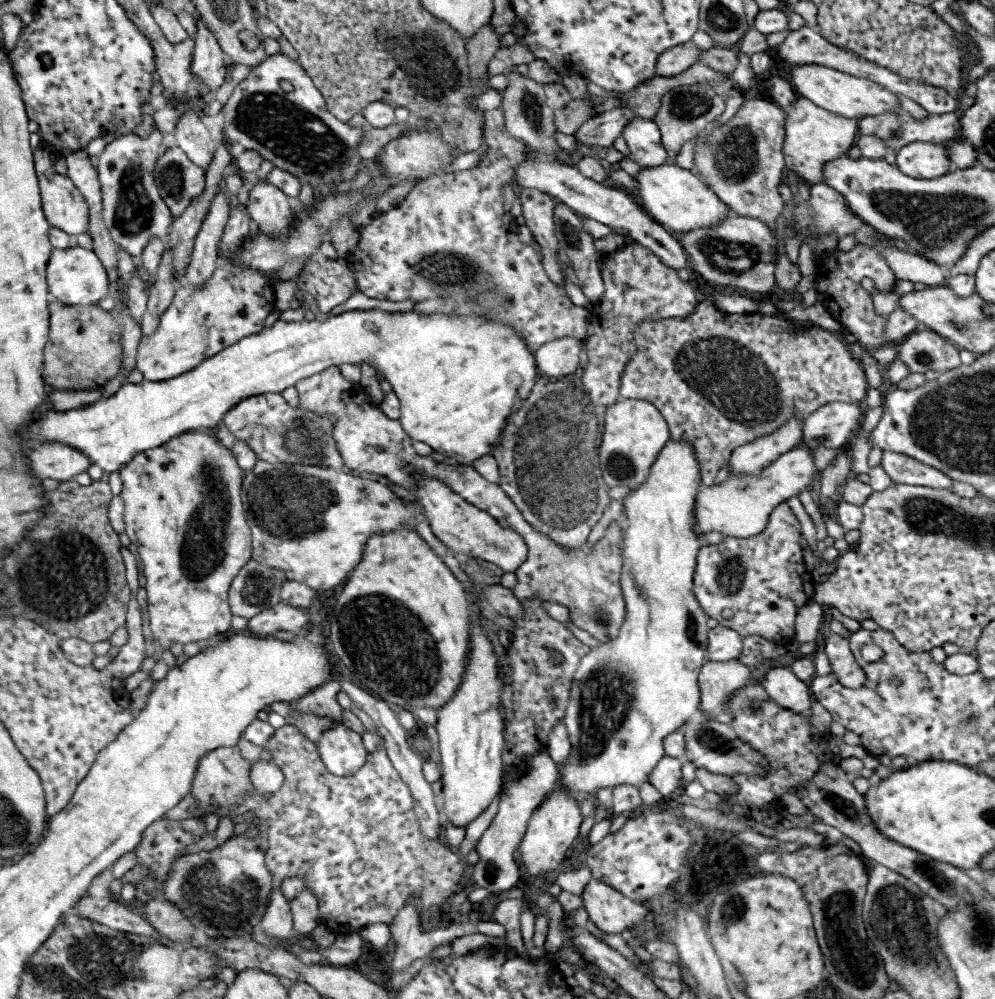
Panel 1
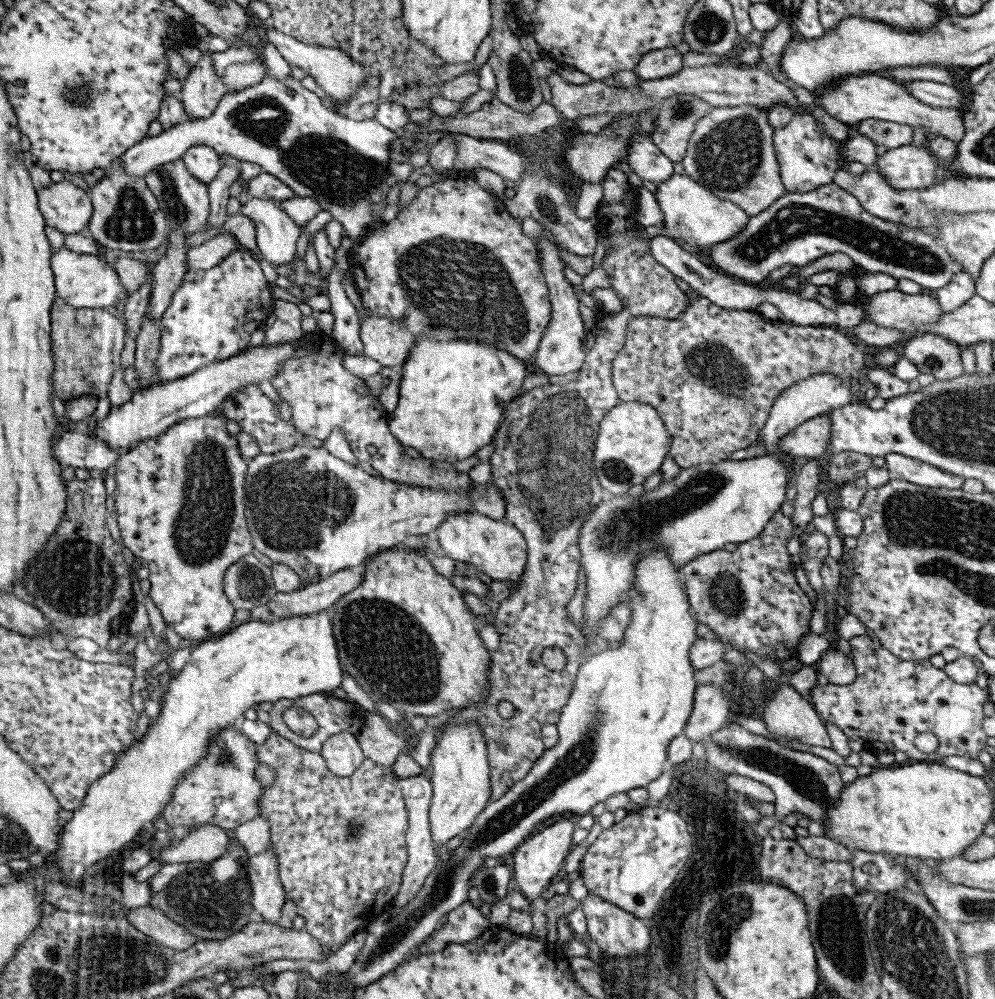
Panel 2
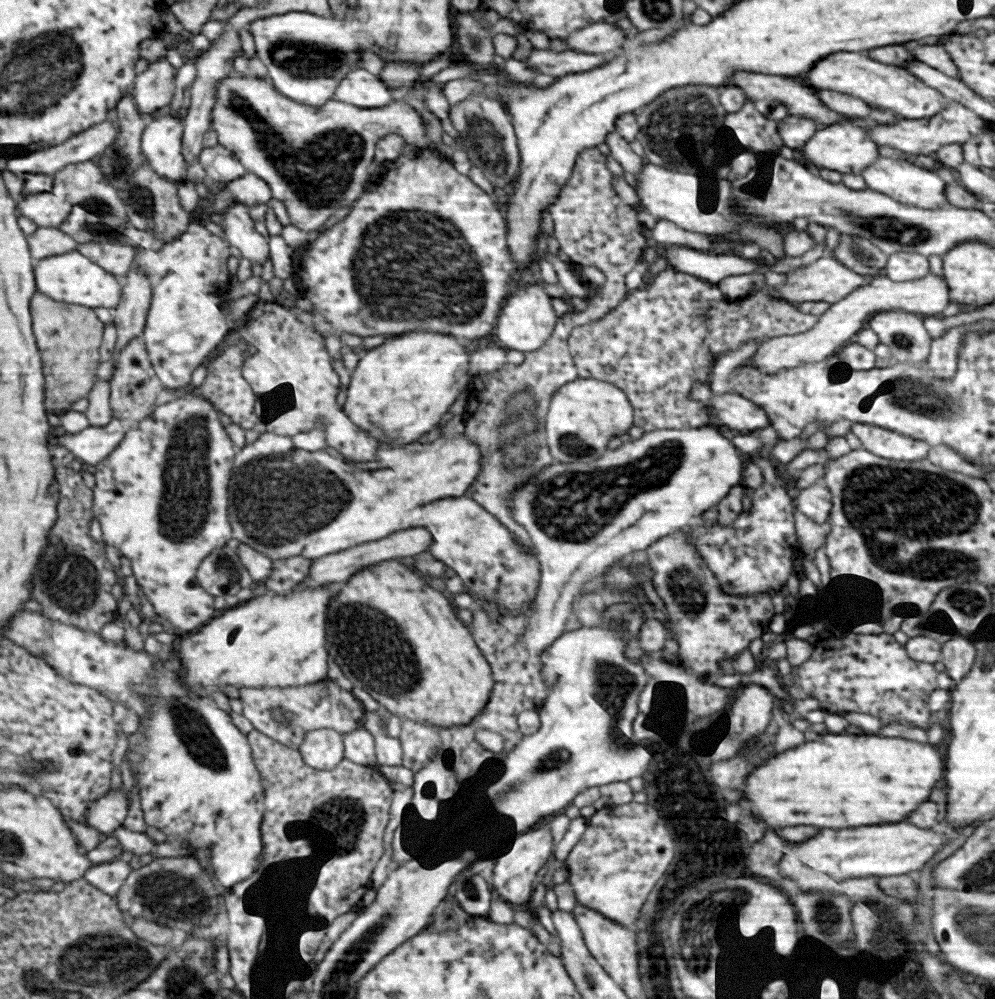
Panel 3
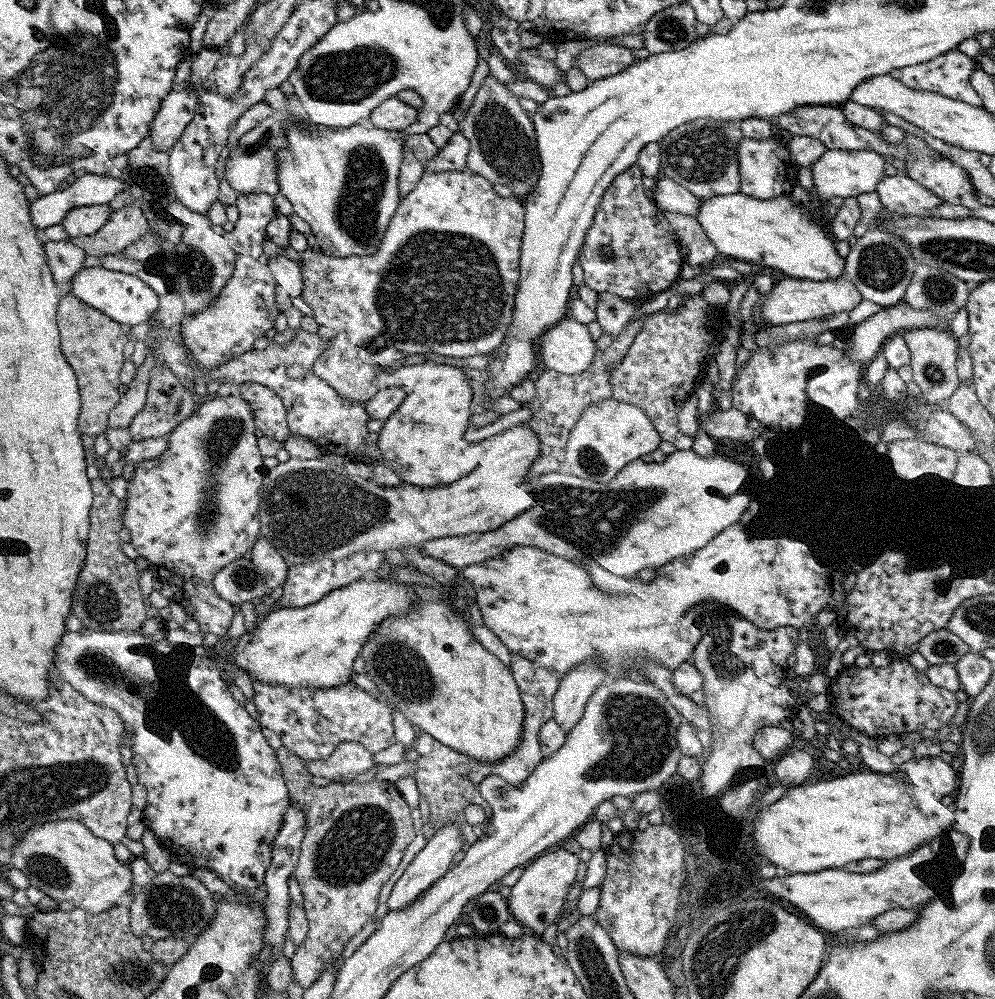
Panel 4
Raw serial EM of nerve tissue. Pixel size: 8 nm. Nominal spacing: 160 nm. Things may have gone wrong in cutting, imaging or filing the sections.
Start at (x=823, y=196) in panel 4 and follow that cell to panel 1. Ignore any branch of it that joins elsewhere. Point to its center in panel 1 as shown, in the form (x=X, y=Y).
(x=925, y=160)

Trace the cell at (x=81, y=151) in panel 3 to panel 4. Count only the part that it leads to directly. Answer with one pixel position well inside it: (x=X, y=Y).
(x=90, y=189)

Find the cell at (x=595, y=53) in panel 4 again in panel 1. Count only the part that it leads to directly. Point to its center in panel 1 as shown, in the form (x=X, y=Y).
(x=677, y=59)

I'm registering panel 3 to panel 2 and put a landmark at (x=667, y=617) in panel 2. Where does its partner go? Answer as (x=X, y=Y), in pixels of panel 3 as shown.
(x=631, y=590)

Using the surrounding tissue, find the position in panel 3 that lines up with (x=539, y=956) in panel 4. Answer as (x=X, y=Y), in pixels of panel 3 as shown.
(x=514, y=941)

